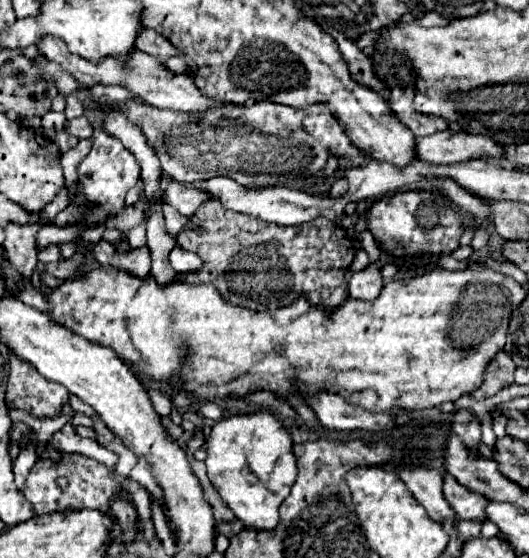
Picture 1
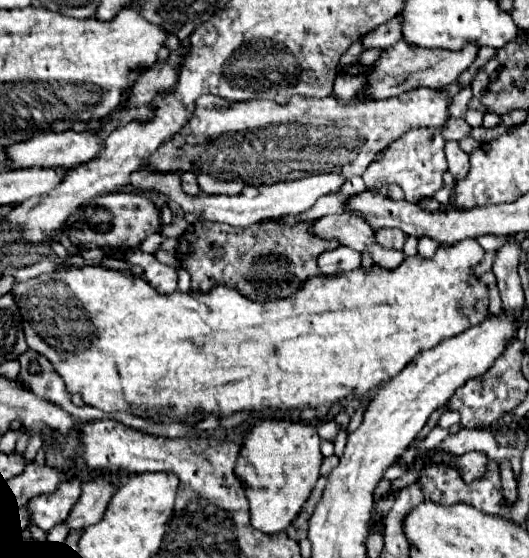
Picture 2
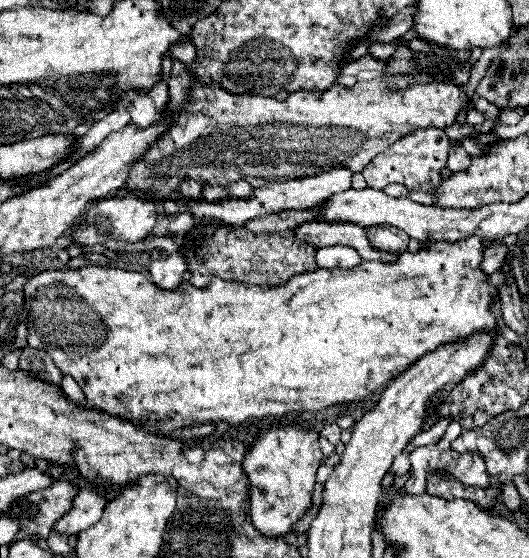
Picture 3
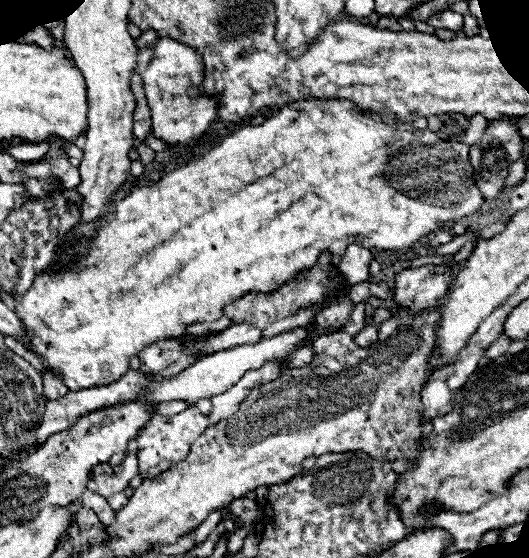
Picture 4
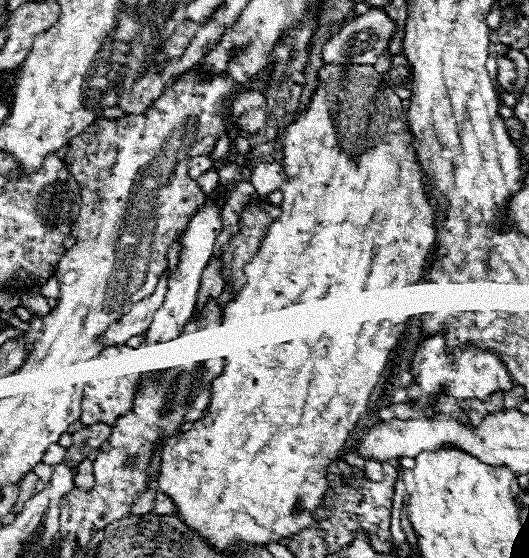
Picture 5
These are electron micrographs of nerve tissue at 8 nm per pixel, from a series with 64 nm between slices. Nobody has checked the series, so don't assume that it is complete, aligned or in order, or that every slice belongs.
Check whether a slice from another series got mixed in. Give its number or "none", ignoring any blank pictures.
none

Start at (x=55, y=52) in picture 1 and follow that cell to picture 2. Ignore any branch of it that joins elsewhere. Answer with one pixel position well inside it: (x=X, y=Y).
(x=401, y=69)

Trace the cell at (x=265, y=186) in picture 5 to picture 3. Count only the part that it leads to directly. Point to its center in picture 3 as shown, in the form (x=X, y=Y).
(x=167, y=275)

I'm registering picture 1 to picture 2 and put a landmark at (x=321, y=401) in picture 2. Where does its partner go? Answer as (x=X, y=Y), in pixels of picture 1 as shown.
(x=207, y=401)

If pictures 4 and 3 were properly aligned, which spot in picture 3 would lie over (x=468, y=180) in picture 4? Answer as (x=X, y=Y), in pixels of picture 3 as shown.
(x=40, y=305)

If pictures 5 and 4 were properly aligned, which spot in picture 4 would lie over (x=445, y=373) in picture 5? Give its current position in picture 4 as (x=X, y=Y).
(x=170, y=105)

